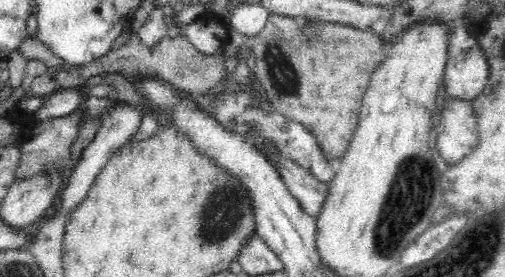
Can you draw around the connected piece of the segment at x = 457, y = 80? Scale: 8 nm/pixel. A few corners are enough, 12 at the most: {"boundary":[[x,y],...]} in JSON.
{"boundary":[[459,22],[451,27],[446,98],[483,93],[488,63]]}

